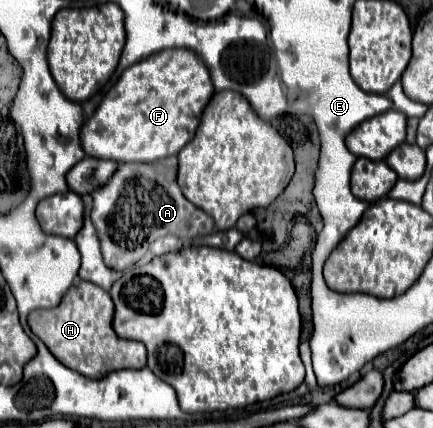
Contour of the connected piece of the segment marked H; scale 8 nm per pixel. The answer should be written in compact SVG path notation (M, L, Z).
M79 282L69 288L59 306L51 310L33 310L29 314L29 328L39 336L53 356L71 370L87 378L103 378L113 370L143 368L147 364L147 350L141 342L123 340L113 330L113 300L107 290L93 282Z

